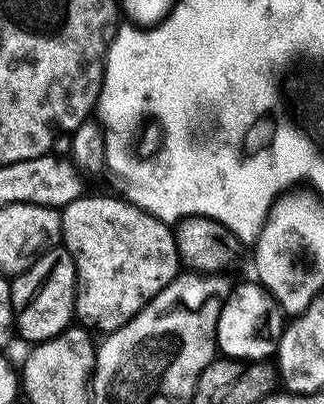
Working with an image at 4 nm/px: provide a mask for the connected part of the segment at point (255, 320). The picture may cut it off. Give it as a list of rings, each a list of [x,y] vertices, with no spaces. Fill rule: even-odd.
[[[257,282],[241,284],[238,288],[236,285],[223,302],[223,310],[219,314],[218,353],[233,362],[266,361],[277,351],[282,327],[283,312],[266,288]]]

